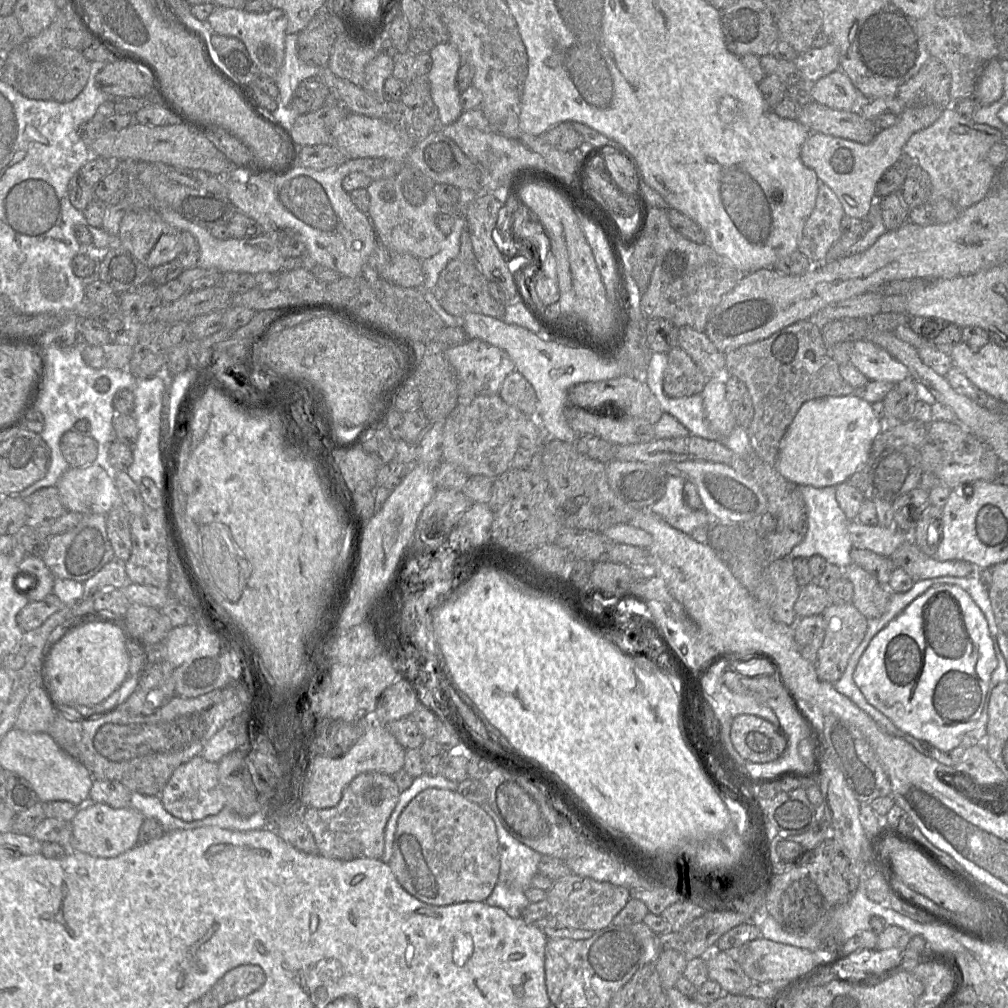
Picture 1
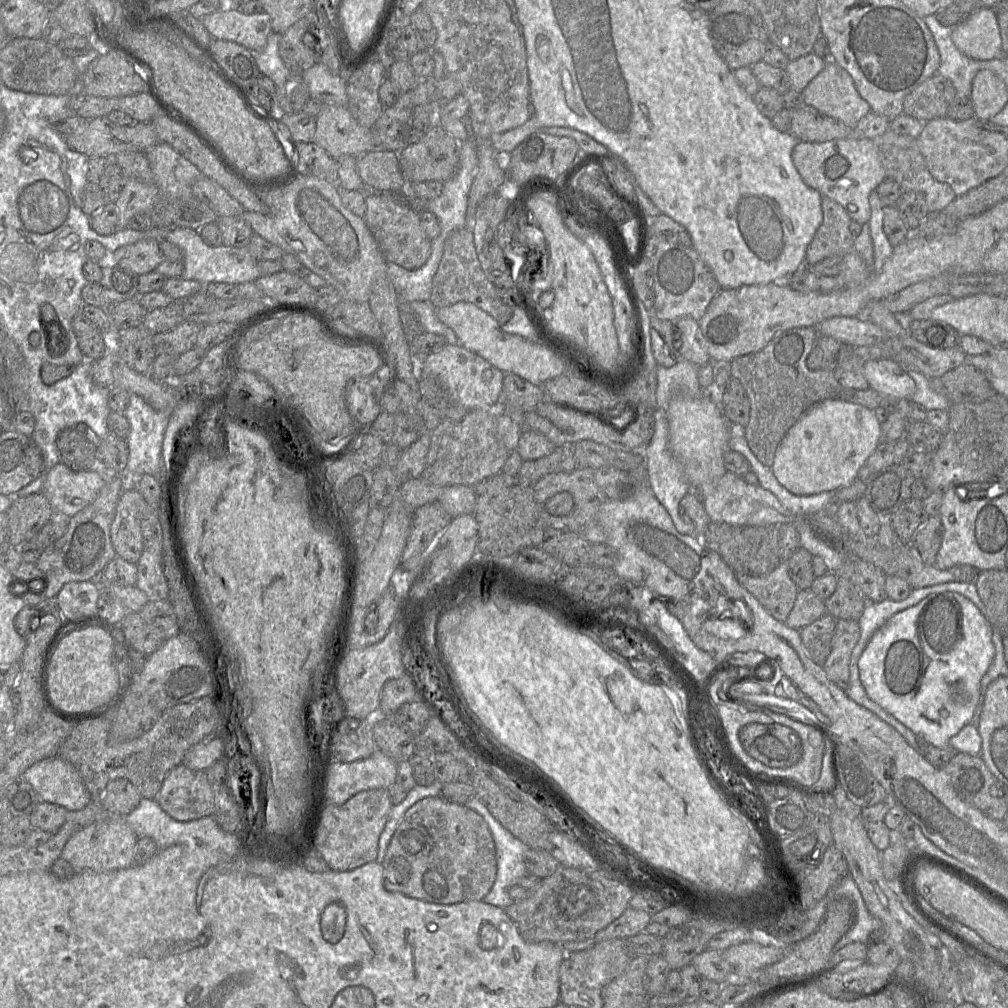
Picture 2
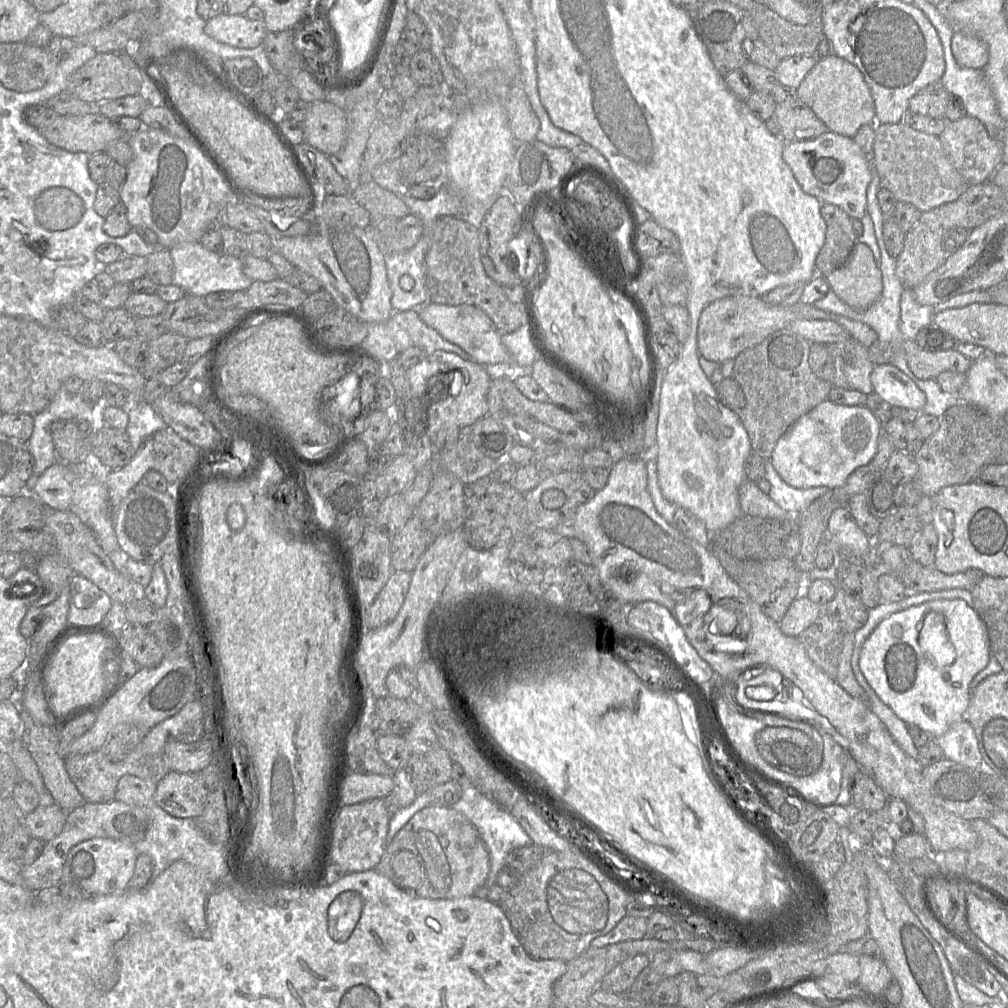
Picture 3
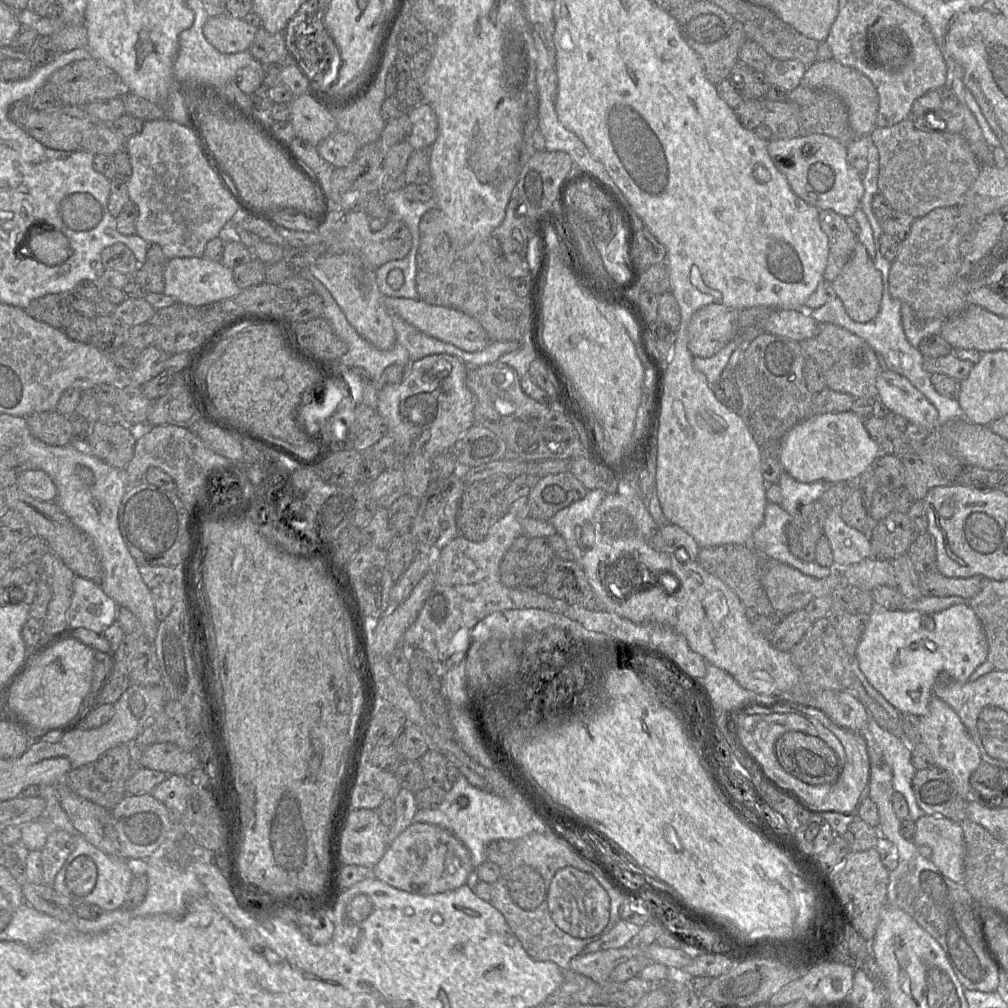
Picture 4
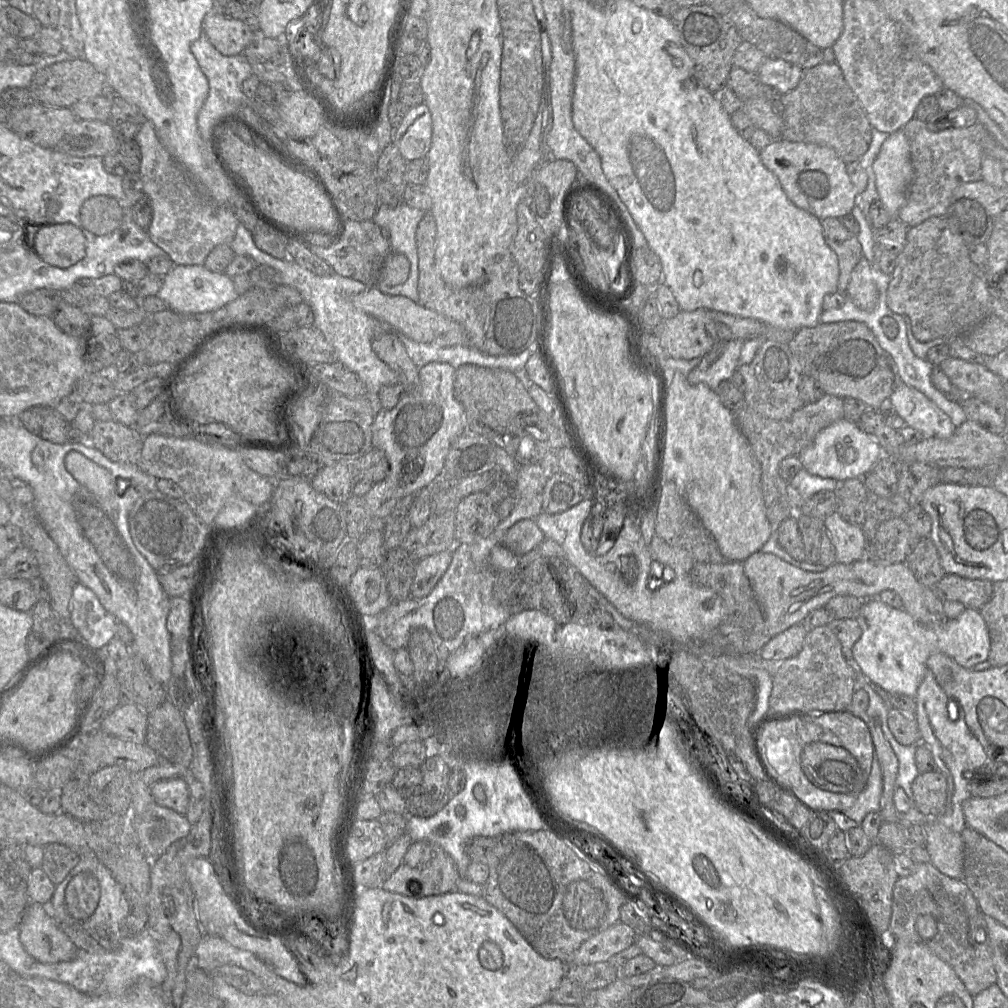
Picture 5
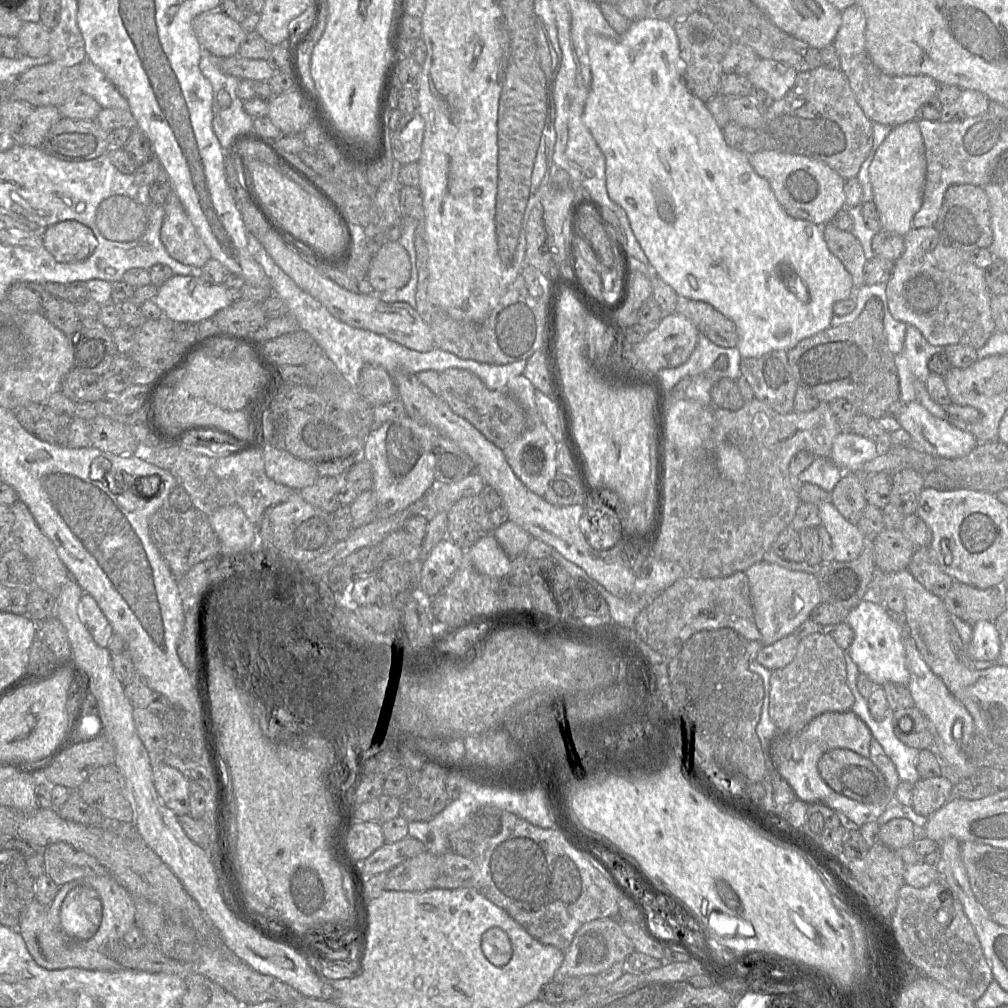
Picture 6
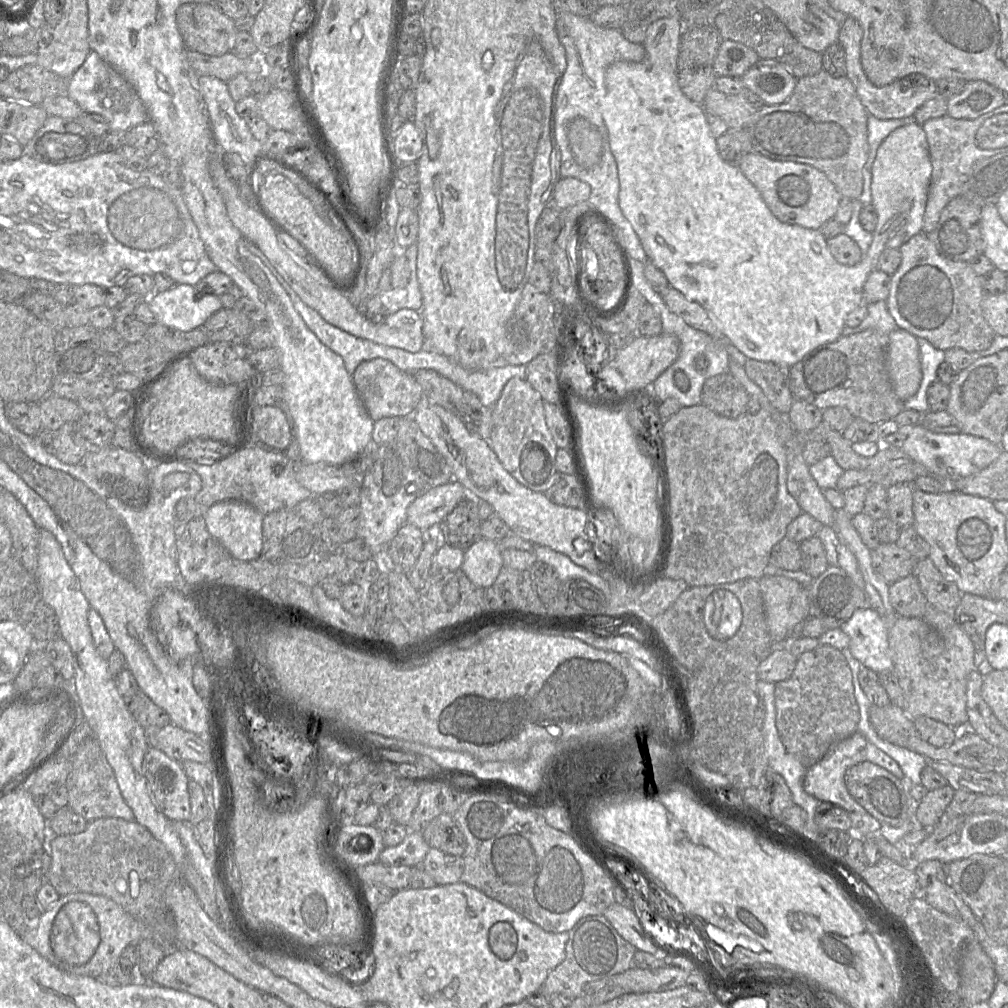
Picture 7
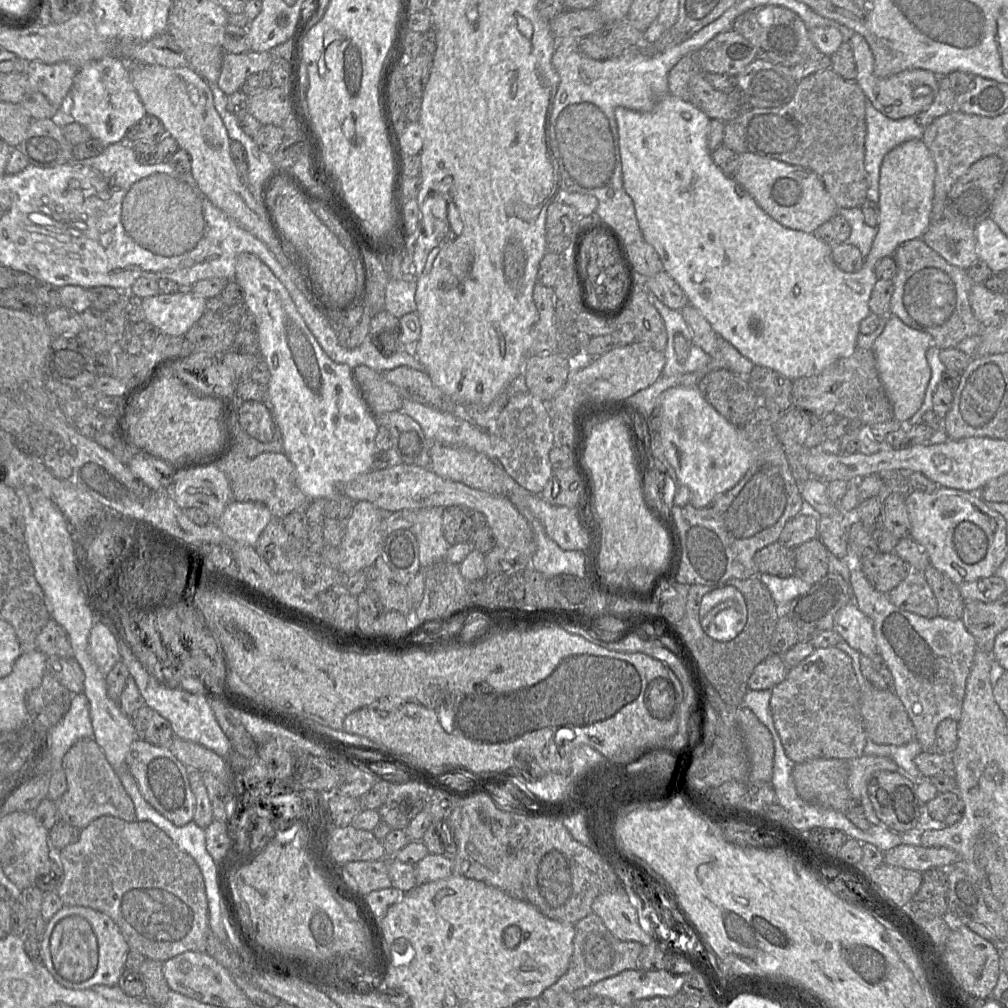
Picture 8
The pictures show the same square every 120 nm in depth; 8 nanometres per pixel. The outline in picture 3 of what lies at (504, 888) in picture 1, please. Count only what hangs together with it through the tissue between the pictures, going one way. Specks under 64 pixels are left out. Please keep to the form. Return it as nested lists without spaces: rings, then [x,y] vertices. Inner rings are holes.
[[[472,784],[462,786],[461,798],[451,807],[464,814],[473,823],[488,848],[490,871],[485,883],[479,887],[479,893],[474,894],[481,899],[487,899],[489,887],[496,883],[499,872],[506,866],[508,852],[531,844],[531,839],[510,812],[487,798]]]

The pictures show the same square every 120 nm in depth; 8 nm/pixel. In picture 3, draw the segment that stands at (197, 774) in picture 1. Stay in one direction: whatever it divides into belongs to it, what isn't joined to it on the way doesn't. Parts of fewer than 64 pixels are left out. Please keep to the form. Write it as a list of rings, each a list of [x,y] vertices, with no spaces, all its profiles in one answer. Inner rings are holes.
[[[169,771],[157,784],[152,802],[174,817],[191,818],[202,813],[205,797],[197,773]]]

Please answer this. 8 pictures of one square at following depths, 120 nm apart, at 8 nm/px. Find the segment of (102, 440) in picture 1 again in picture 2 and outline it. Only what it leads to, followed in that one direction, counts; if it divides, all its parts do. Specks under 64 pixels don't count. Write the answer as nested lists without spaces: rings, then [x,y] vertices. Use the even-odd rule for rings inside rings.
[[[43,325],[43,332],[40,334],[41,342],[32,346],[32,358],[25,359],[29,368],[29,388],[27,392],[27,410],[30,411],[35,419],[34,431],[31,438],[40,448],[44,465],[43,471],[34,481],[16,492],[15,497],[26,497],[30,494],[42,491],[44,481],[50,469],[59,463],[59,455],[56,447],[56,437],[58,433],[74,426],[79,422],[86,423],[101,439],[108,435],[107,417],[112,412],[108,406],[108,395],[110,388],[100,387],[93,383],[91,378],[92,361],[83,355],[80,364],[73,368],[72,372],[66,377],[55,381],[52,384],[42,380],[42,360],[49,354],[49,347],[57,349],[55,353],[64,353],[64,343],[58,339],[56,344],[54,339],[51,343],[46,343],[44,329],[50,333],[54,329],[53,325]]]

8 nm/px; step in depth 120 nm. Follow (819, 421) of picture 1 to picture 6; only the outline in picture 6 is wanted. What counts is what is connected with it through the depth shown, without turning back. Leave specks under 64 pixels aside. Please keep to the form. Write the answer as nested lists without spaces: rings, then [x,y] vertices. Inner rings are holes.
[[[844,429],[835,437],[829,459],[844,473],[859,473],[862,466],[877,457],[880,451],[881,449],[873,441]]]

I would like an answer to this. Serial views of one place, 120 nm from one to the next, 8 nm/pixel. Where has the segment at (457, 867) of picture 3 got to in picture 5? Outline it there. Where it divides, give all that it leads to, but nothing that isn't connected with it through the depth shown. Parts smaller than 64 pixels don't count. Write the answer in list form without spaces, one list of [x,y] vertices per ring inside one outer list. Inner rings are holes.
[[[430,841],[413,842],[396,871],[382,883],[386,891],[411,898],[422,898],[456,891],[460,879],[451,856],[438,844]]]

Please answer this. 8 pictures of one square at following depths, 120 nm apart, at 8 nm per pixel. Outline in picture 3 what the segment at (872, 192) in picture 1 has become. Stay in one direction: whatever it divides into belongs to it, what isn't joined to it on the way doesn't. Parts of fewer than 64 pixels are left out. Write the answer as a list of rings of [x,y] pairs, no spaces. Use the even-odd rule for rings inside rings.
[[[827,131],[813,140],[786,143],[782,157],[806,194],[840,207],[851,219],[861,219],[866,214],[866,191],[872,180],[871,157],[852,137]]]

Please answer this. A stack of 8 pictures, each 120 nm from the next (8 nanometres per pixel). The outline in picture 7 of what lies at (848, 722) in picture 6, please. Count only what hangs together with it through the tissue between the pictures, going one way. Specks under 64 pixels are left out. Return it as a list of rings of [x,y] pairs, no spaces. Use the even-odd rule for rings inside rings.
[[[856,731],[848,738],[834,743],[817,763],[807,769],[803,779],[803,789],[821,802],[829,802],[843,808],[848,814],[866,814],[867,811],[852,798],[844,783],[844,774],[847,769],[864,761],[886,769],[898,779],[904,779],[898,763]]]

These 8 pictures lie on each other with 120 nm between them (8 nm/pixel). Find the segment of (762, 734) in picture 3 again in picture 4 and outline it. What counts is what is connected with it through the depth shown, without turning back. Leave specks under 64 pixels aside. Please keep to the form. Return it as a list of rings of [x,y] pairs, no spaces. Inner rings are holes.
[[[789,731],[777,739],[774,752],[788,774],[810,785],[832,784],[841,772],[835,753],[819,737]]]

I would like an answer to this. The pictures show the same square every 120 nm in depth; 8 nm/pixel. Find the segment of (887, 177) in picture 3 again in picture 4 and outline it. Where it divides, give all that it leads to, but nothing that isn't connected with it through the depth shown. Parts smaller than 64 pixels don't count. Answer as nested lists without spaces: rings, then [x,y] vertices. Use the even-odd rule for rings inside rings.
[[[911,118],[890,127],[875,127],[869,134],[879,156],[878,193],[881,193],[896,211],[911,215],[914,219],[927,215],[934,209],[954,206],[979,176],[979,163],[970,144],[962,134],[925,132],[918,130]]]

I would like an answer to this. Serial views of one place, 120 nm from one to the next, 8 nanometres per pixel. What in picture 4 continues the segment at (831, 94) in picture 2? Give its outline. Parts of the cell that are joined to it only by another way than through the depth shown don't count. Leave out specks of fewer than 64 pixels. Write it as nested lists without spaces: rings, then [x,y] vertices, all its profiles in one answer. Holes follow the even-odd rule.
[[[834,59],[815,61],[807,66],[801,83],[804,86],[817,89],[827,89],[837,94],[848,111],[850,126],[856,137],[867,136],[876,127],[879,97],[872,82],[861,72],[844,66]]]

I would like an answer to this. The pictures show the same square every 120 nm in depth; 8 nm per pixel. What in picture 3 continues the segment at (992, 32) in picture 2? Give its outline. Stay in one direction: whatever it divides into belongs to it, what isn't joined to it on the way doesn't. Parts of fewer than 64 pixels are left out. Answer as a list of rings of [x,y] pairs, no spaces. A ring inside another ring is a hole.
[[[954,32],[951,50],[957,64],[961,67],[983,69],[988,62],[987,45],[969,34]]]

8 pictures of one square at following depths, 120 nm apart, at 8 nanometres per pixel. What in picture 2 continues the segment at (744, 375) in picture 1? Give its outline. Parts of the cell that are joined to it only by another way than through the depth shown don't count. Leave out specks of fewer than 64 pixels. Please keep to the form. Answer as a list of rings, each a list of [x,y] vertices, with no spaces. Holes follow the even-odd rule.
[[[816,327],[792,328],[777,334],[761,350],[736,357],[729,362],[731,378],[741,383],[750,401],[750,418],[743,429],[745,439],[757,459],[770,468],[773,465],[777,447],[803,413],[821,401],[838,398],[843,390],[833,370],[812,370],[807,366],[808,355],[818,336]]]

